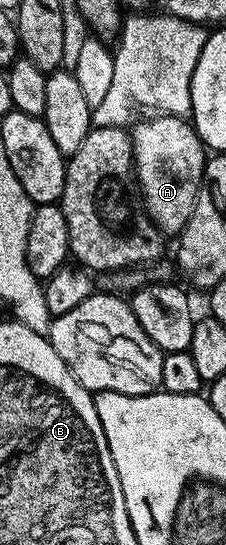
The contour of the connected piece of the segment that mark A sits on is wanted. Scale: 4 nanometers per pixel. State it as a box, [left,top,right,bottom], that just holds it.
[130,113,205,235]

